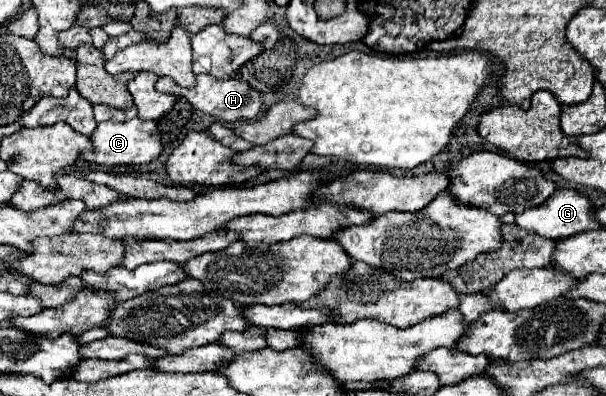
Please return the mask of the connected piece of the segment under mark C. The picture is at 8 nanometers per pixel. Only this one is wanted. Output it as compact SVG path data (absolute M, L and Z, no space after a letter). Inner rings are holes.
M133 118L129 122L101 122L97 124L95 132L91 134L93 142L93 152L85 152L83 158L101 166L117 166L117 164L129 164L129 166L139 166L139 164L149 164L159 154L163 152L163 142L161 142L161 132L157 128L157 122L153 120L141 120Z

